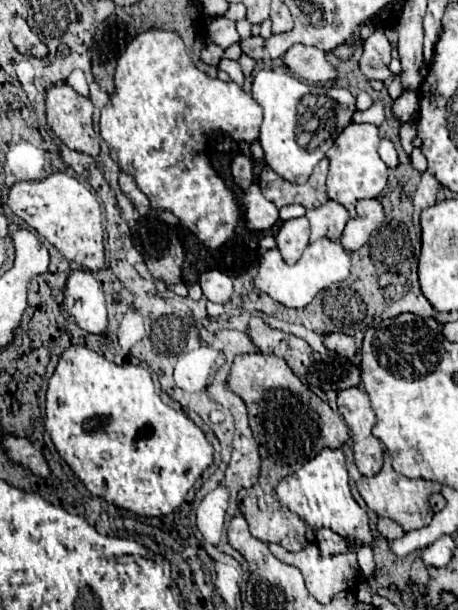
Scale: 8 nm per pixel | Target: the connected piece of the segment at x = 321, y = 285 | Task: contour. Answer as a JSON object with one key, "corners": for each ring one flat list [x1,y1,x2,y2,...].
{"corners":[[320,238,304,250,304,256,294,266,288,266,284,262,278,248,264,252,260,258,260,272,254,280,254,286,288,308,304,308,320,290,342,282,350,274,350,266,350,252,342,248,340,240,332,242,330,238]]}

